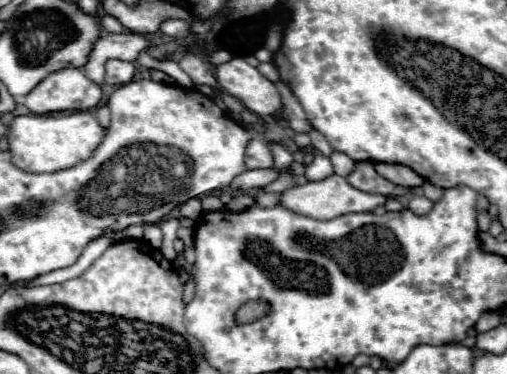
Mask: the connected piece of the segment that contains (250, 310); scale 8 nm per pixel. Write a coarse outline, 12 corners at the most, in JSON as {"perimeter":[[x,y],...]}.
{"perimeter":[[249,301],[243,305],[241,323],[251,323],[267,315],[265,301]]}

